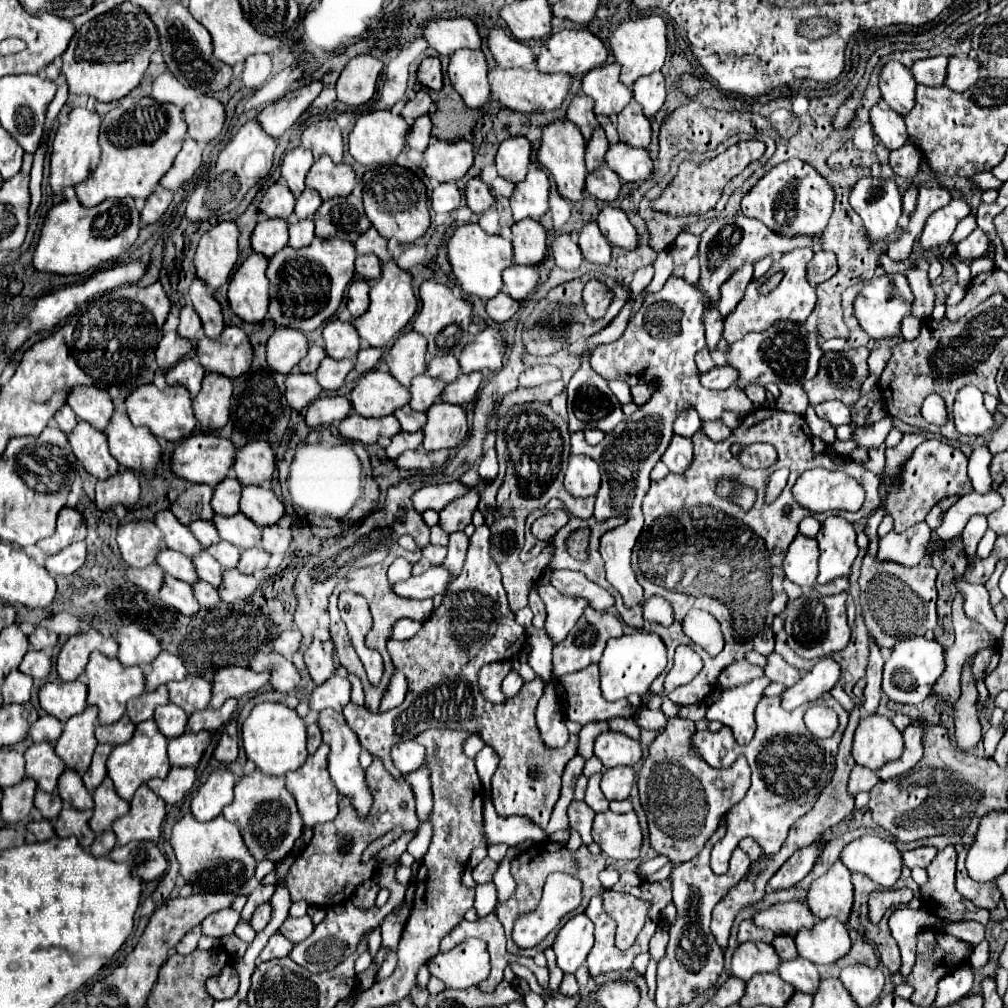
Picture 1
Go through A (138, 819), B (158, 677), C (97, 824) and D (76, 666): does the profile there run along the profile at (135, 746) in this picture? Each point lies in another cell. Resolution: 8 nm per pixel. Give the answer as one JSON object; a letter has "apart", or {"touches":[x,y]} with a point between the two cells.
{"A":{"touches":[135,791]},"B":"apart","C":{"touches":[115,789]},"D":"apart"}

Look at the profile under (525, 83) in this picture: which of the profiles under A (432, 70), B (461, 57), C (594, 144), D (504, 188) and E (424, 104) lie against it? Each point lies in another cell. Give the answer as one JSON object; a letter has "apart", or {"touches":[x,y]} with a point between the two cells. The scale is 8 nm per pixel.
{"A":"apart","B":{"touches":[488,84]},"C":"apart","D":"apart","E":"apart"}

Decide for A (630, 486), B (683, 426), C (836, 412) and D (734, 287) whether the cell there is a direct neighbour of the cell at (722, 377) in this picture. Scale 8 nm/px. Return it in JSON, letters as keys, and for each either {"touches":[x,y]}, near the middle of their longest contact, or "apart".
{"A":{"touches":[712,388]},"B":"apart","C":"apart","D":"apart"}

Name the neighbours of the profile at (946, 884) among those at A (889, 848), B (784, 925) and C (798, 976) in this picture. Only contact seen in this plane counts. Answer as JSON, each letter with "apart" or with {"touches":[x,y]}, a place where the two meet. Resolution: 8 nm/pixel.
{"A":"apart","B":"apart","C":"apart"}

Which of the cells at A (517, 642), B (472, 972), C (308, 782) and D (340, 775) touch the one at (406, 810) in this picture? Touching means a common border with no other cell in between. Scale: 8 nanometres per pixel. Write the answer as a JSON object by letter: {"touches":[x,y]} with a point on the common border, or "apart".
{"A":{"touches":[382,763]},"B":"apart","C":{"touches":[334,818]},"D":{"touches":[352,802]}}

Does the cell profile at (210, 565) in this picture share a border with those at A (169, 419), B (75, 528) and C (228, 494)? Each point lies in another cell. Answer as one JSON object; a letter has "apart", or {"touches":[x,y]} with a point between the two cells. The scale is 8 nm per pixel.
{"A":"apart","B":"apart","C":"apart"}

